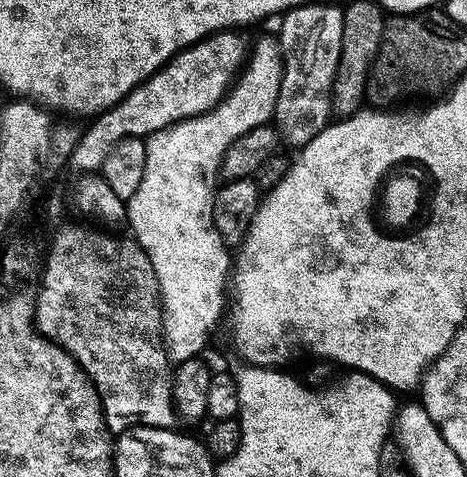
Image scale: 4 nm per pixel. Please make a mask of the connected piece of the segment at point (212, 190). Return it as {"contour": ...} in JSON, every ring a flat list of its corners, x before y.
{"contour":[[274,36,263,37,256,45,254,42,241,76,217,108,146,138,145,180,141,183,137,195,133,195,129,202,127,215,129,229,135,232,132,233,134,240,138,241,139,246,149,255,153,271,157,271,163,296,163,338,167,343,167,353,176,366,200,360,204,356,203,352,211,341,211,332,228,308,228,298,226,301,223,296,226,293,228,296,229,282,233,277,233,253,221,239,215,226,215,195,221,185,223,160,229,147,233,147,237,139,249,135,249,131,257,131,262,125,271,125,274,122,282,78,283,52,279,42]]}

